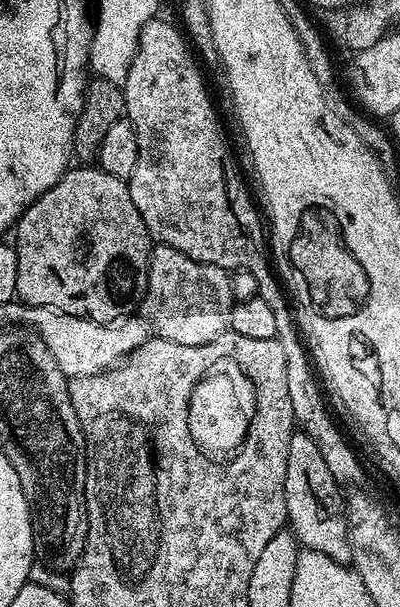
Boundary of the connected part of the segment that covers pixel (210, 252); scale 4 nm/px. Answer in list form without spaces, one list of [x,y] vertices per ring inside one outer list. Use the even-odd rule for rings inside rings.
[[[159,21],[145,23],[138,36],[138,48],[123,85],[125,117],[135,128],[135,136],[139,140],[139,160],[135,160],[135,172],[127,180],[131,200],[135,200],[135,208],[139,208],[139,216],[143,216],[143,224],[147,224],[147,232],[154,243],[175,248],[196,262],[218,266],[230,272],[245,271],[255,276],[258,281],[258,295],[271,307],[275,316],[276,338],[286,353],[286,383],[290,390],[294,421],[298,425],[303,424],[302,431],[311,436],[318,445],[319,452],[322,453],[323,460],[338,485],[359,484],[364,480],[365,472],[354,450],[327,410],[311,368],[310,355],[296,325],[290,299],[278,275],[271,269],[262,215],[258,207],[257,210],[253,207],[253,198],[237,171],[237,162],[233,159],[228,144],[225,143],[225,134],[221,131],[221,122],[217,119],[216,112],[213,111],[213,102],[209,99],[205,78],[197,67],[198,59],[180,29],[177,31],[171,23]]]

